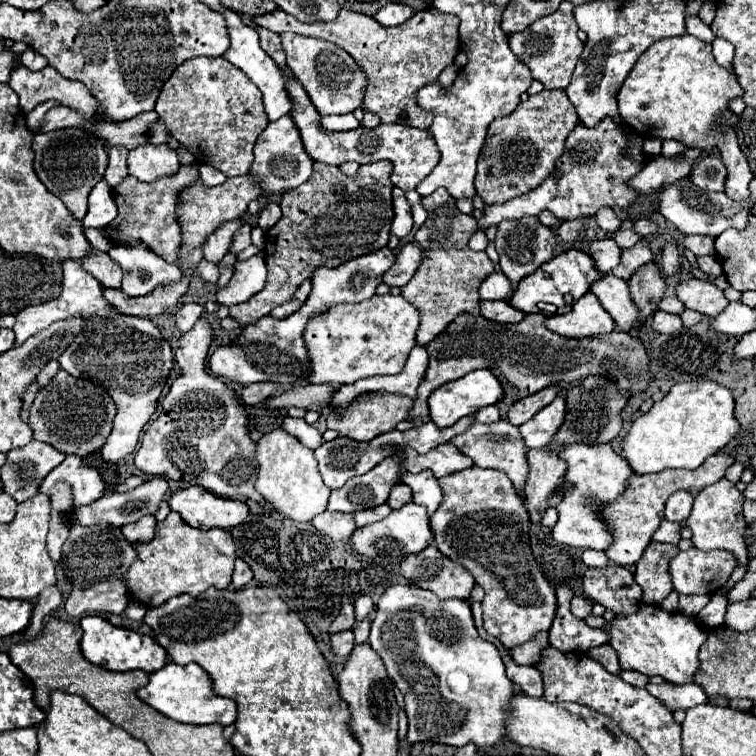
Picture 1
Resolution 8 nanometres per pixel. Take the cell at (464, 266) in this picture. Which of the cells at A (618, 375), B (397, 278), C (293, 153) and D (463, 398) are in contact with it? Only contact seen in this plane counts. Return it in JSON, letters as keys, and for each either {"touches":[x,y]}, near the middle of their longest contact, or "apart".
{"A":{"touches":[450,323]},"B":{"touches":[418,265]},"C":"apart","D":"apart"}

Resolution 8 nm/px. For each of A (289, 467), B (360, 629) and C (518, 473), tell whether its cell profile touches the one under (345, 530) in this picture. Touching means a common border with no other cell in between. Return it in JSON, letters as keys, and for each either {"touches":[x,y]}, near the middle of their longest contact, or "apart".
{"A":{"touches":[317,514]},"B":"apart","C":"apart"}

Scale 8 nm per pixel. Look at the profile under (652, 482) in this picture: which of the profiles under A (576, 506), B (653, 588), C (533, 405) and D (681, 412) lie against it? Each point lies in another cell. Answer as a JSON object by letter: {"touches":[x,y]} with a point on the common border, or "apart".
{"A":{"touches":[609,529]},"B":{"touches":[643,552]},"C":"apart","D":{"touches":[678,467]}}

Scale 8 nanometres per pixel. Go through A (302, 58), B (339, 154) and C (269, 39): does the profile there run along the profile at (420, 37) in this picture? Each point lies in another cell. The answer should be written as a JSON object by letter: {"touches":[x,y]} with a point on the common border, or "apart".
{"A":{"touches":[340,48]},"B":{"touches":[405,124]},"C":{"touches":[264,27]}}

